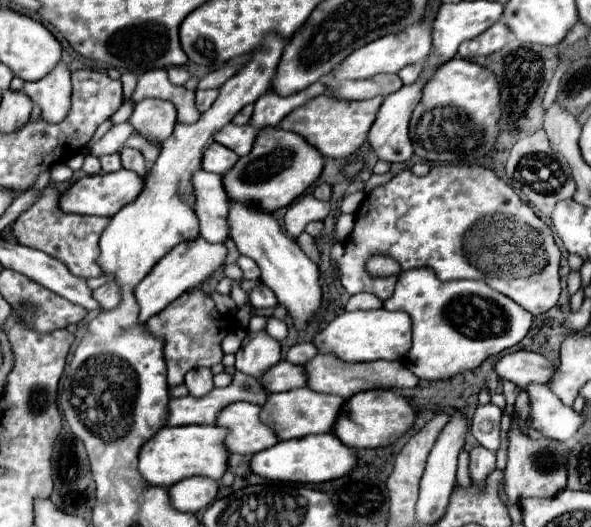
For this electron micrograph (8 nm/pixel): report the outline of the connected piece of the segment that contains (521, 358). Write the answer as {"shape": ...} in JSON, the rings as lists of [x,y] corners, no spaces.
{"shape":[[[519,350],[503,356],[497,366],[497,374],[503,380],[515,382],[519,388],[527,388],[529,384],[549,384],[555,376],[555,364],[543,354]]]}

